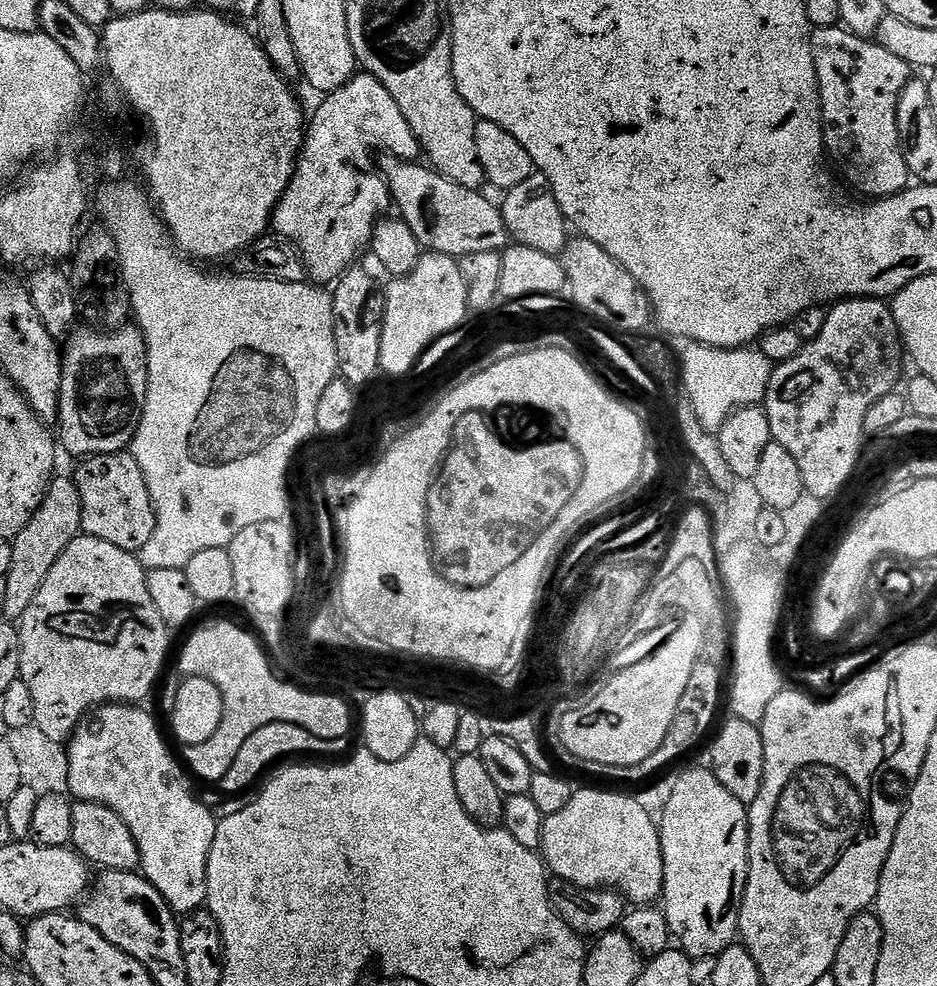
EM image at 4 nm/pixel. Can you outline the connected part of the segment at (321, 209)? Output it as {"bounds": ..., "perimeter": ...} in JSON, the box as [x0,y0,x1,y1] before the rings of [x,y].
{"bounds":[271,74,421,286],"perimeter":[[[357,74],[351,80],[347,80],[338,90],[327,93],[323,97],[324,100],[316,108],[316,113],[311,113],[310,119],[306,124],[304,133],[304,147],[300,149],[300,159],[296,162],[296,169],[292,175],[290,186],[286,190],[286,194],[282,194],[282,198],[276,203],[276,213],[272,215],[271,227],[276,228],[277,237],[283,238],[285,241],[291,242],[299,247],[300,254],[304,258],[304,265],[308,267],[308,275],[317,285],[328,286],[340,279],[349,268],[357,263],[356,260],[360,256],[360,251],[367,249],[372,243],[372,230],[376,226],[377,220],[385,215],[387,208],[393,207],[392,195],[388,192],[388,183],[378,167],[377,157],[372,157],[372,148],[388,148],[391,155],[399,156],[402,160],[416,160],[421,155],[420,144],[414,138],[414,130],[410,130],[410,122],[406,122],[406,118],[402,114],[402,110],[398,106],[398,102],[394,102],[394,98],[390,98],[390,90],[386,90],[386,86],[382,86],[382,82],[378,82],[378,78],[367,74]]]}

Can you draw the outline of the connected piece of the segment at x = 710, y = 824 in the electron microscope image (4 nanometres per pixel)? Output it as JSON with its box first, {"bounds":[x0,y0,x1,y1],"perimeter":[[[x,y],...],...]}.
{"bounds":[658,767,748,962],"perimeter":[[[707,767],[692,768],[677,778],[664,813],[658,816],[658,827],[664,859],[662,907],[675,943],[696,962],[720,956],[722,950],[737,943],[740,930],[740,908],[748,881],[748,808]]]}

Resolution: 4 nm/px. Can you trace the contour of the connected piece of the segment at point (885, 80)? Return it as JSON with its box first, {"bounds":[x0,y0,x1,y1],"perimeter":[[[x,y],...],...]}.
{"bounds":[812,30,913,198],"perimeter":[[[816,30],[812,33],[812,53],[820,87],[820,105],[824,115],[824,146],[829,157],[836,159],[844,176],[868,198],[893,196],[909,187],[906,158],[898,134],[898,102],[902,90],[913,79],[913,69],[902,58],[890,54],[875,39],[855,36],[847,30]]]}

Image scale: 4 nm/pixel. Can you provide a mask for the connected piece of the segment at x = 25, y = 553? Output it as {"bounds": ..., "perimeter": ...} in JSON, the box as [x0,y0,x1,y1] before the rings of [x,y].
{"bounds":[2,475,82,622],"perimeter":[[[57,475],[45,490],[44,500],[38,506],[38,510],[34,510],[30,522],[26,522],[24,529],[11,541],[10,574],[6,578],[6,602],[2,606],[5,621],[19,622],[26,614],[26,610],[30,610],[30,602],[34,602],[34,598],[38,598],[38,590],[42,590],[42,582],[46,582],[46,574],[50,574],[54,562],[58,562],[58,558],[62,558],[62,550],[66,550],[66,546],[70,546],[70,542],[74,542],[74,538],[81,535],[81,526],[82,494],[78,494],[76,481],[71,475]]]}

